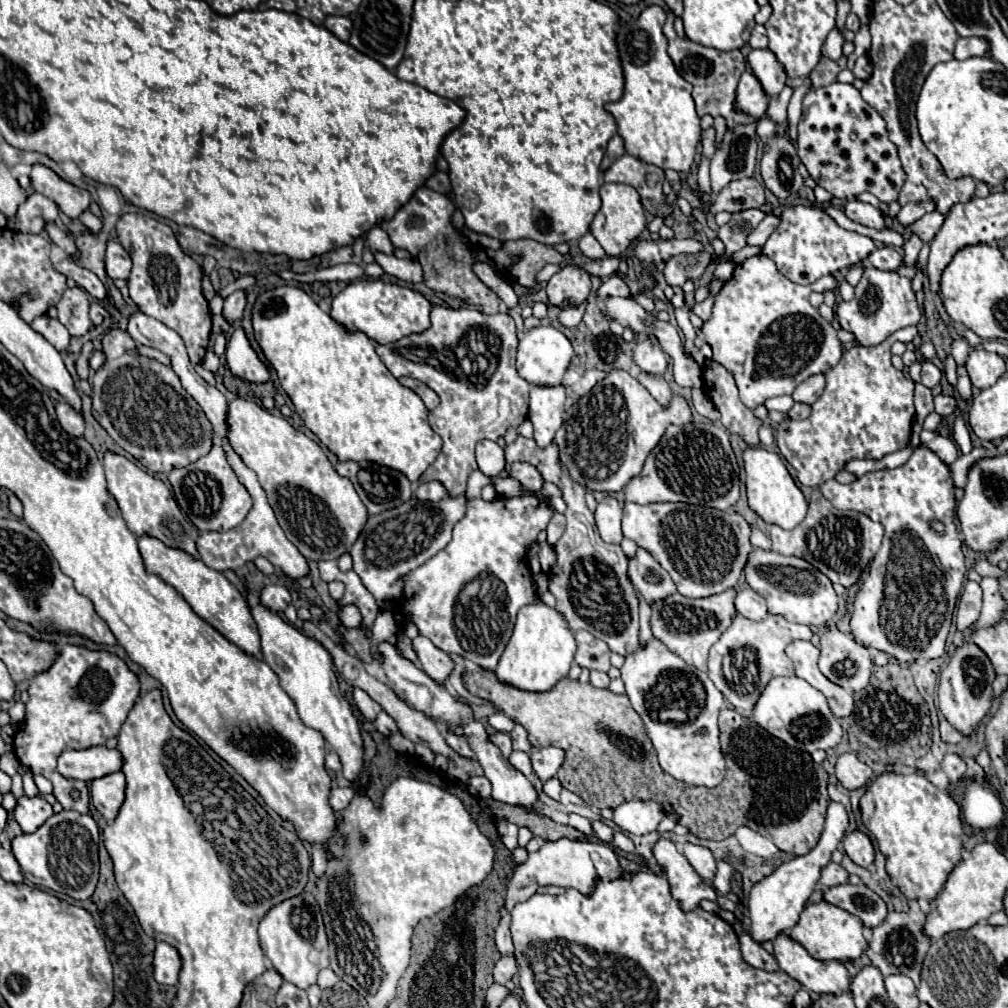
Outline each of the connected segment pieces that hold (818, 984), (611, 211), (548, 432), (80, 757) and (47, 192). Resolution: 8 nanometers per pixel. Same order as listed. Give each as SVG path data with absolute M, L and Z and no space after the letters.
M787 935L775 941L775 959L779 967L797 979L807 991L817 995L843 995L849 993L851 975L839 961L817 961L799 943Z
M605 183L601 187L601 199L603 199L603 205L601 205L599 213L595 215L595 219L591 221L589 231L595 235L595 239L601 243L601 247L605 249L607 255L619 257L629 249L629 245L647 227L645 209L641 205L641 199L639 199L639 193L635 191L635 187L623 185L623 183Z
M531 387L531 403L529 403L529 421L535 429L535 441L539 447L547 447L553 441L555 431L563 423L563 403L565 403L565 387Z
M105 745L81 749L81 751L63 751L57 765L59 773L69 779L93 781L103 775L111 775L123 769L123 755L119 749L109 749Z
M33 165L31 185L37 193L55 201L57 207L71 219L77 219L91 205L89 191L63 181L59 175L55 175L45 165Z

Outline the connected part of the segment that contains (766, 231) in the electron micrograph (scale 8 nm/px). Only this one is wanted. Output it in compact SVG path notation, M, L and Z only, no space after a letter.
M769 213L769 215L751 231L747 243L749 243L749 245L759 245L759 247L763 247L765 239L779 227L779 223L781 223L781 215Z

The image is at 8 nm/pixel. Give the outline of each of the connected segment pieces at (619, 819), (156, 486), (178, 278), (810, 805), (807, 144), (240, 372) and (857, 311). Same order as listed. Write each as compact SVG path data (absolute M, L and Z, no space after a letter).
M627 801L613 809L613 821L633 835L645 835L655 831L661 819L665 817L663 809L655 801Z
M105 453L103 465L105 465L105 475L107 475L107 489L117 499L123 519L127 521L127 525L135 537L151 535L151 537L167 543L167 547L181 549L181 551L189 553L191 557L199 559L199 551L195 547L195 539L199 539L199 531L187 519L187 515L183 515L179 511L173 493L167 489L167 485L163 481L149 475L147 471L143 471L133 461L129 461L127 457L121 457L121 455Z
M139 213L121 215L119 221L117 221L117 237L119 237L119 243L125 247L125 251L133 259L133 269L131 269L131 277L129 277L131 299L137 303L137 307L145 315L155 317L157 321L175 329L181 335L181 339L185 341L189 357L195 357L197 363L203 361L207 341L209 341L209 333L211 333L211 311L209 311L209 303L207 303L207 299L203 297L203 291L201 291L203 269L197 265L195 259L191 259L187 253L183 253L183 249L179 247L177 239L175 239L175 233L171 231L171 227L155 221L153 217L145 217L145 215L139 215Z
M723 709L719 715L721 751L731 771L743 771L747 787L751 787L751 811L759 819L751 819L751 829L769 837L781 851L791 855L809 853L825 825L829 807L827 771L811 759L809 753L791 749L781 739L769 735L749 717L741 717L735 709Z
M831 83L827 87L811 89L805 95L797 155L805 163L813 181L841 201L869 191L879 201L891 203L899 197L905 183L897 147L887 137L885 121L861 99L853 85Z
M237 327L227 341L227 363L233 375L251 383L269 381L269 369L251 347L243 327Z
M867 265L863 279L855 287L855 297L851 301L837 303L835 315L839 325L855 335L857 345L875 347L883 343L893 331L907 325L917 325L921 319L921 309L915 301L915 291L911 289L911 281L907 277L899 277L893 271L879 271Z

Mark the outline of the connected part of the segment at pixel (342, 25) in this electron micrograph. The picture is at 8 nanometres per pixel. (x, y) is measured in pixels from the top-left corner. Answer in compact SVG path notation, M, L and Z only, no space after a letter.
M329 15L323 23L323 27L327 31L331 31L335 37L339 37L341 41L349 41L349 33L351 33L351 21L347 17L335 17Z

